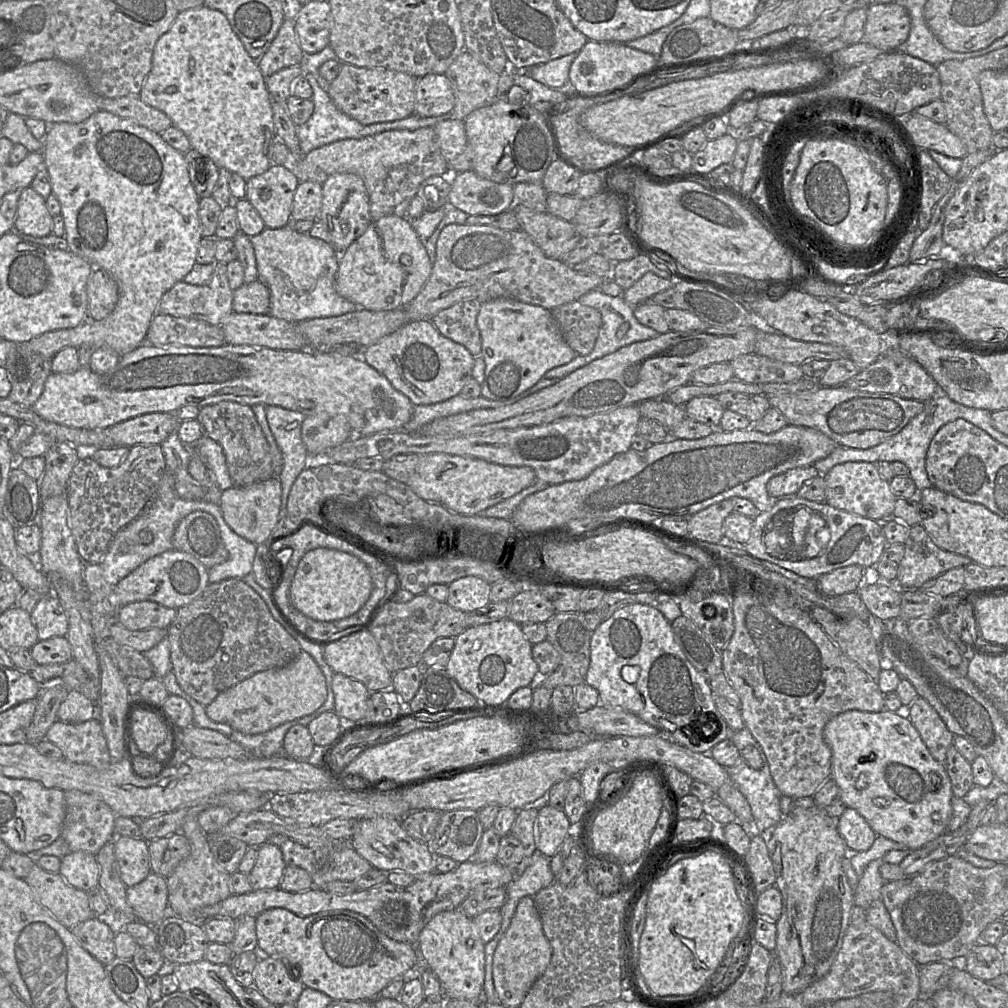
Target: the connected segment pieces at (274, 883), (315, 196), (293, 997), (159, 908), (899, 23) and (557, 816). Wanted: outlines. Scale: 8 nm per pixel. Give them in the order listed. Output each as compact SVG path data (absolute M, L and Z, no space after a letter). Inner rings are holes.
M264 843L257 848L257 859L248 874L252 891L279 888L286 864L280 847Z
M300 182L292 203L291 223L317 220L322 206L322 186L318 182Z
M271 957L258 961L253 985L275 1006L295 1004L305 988L301 976L297 980L287 962Z
M151 872L142 882L127 887L127 900L134 919L151 926L168 914L168 889L165 877Z
M871 4L867 8L867 20L862 42L866 42L883 52L902 49L909 37L911 19L903 6L891 4Z
M543 803L537 817L538 854L552 858L564 839L571 835L572 827L564 811Z

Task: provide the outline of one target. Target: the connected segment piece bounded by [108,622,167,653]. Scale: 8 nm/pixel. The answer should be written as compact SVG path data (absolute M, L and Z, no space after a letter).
M110 622L108 636L118 643L128 646L138 652L145 652L157 645L167 636L167 629L148 628L132 631L121 626L118 622Z

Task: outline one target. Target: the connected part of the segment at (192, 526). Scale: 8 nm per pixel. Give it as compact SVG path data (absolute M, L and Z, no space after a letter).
M193 511L183 517L176 525L172 545L195 557L207 569L228 560L218 524L207 512Z

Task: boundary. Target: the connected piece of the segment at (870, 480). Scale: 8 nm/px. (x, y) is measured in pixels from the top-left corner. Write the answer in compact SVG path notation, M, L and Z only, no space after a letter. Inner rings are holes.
M846 462L838 464L824 475L824 479L825 503L828 505L879 522L884 522L892 518L897 497L892 493L889 482L883 479L879 474L876 463Z

